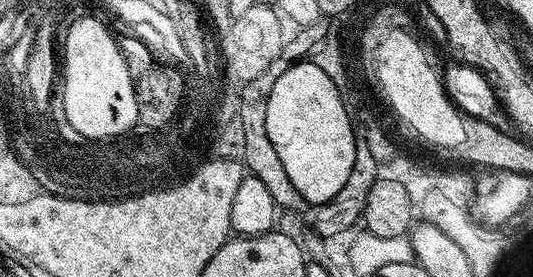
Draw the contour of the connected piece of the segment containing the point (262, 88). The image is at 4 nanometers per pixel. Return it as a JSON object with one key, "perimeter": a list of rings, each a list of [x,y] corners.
{"perimeter":[[[321,18],[314,24],[302,26],[297,35],[291,40],[284,42],[282,52],[276,59],[271,61],[269,67],[257,76],[257,78],[246,82],[240,89],[239,93],[239,108],[237,116],[241,118],[243,122],[243,130],[245,134],[245,151],[242,157],[242,162],[246,170],[254,177],[262,179],[268,183],[269,189],[273,190],[274,197],[278,198],[278,204],[289,210],[297,213],[297,215],[303,215],[309,209],[310,203],[307,199],[300,195],[299,191],[295,189],[293,185],[290,185],[288,181],[281,180],[278,172],[269,174],[269,161],[271,165],[271,156],[273,152],[273,144],[270,137],[267,135],[267,101],[270,98],[271,90],[275,87],[275,82],[279,79],[279,76],[283,75],[284,71],[287,71],[292,64],[302,60],[305,56],[311,55],[318,47],[321,46],[321,42],[326,36],[326,33],[330,27],[330,22],[326,18]]]}

